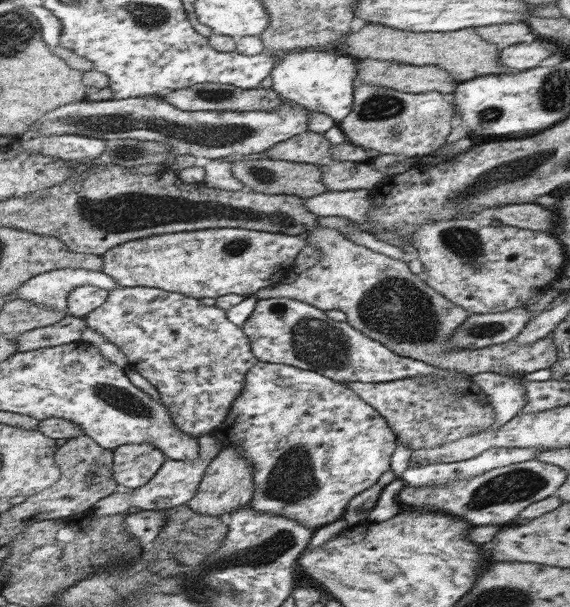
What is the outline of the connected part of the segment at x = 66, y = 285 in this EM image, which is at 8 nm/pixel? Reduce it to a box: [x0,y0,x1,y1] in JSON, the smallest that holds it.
[17,267,125,313]

